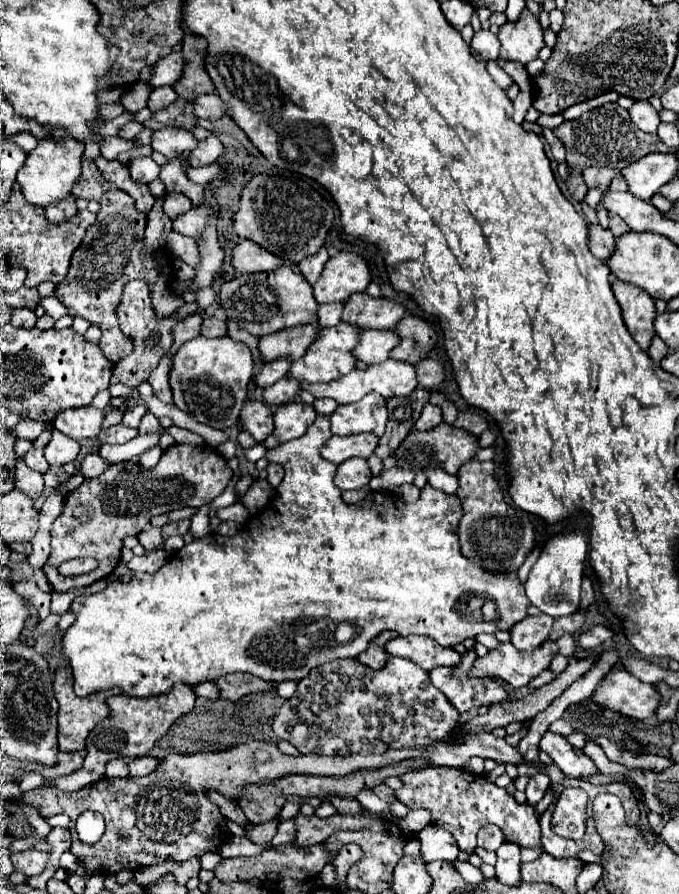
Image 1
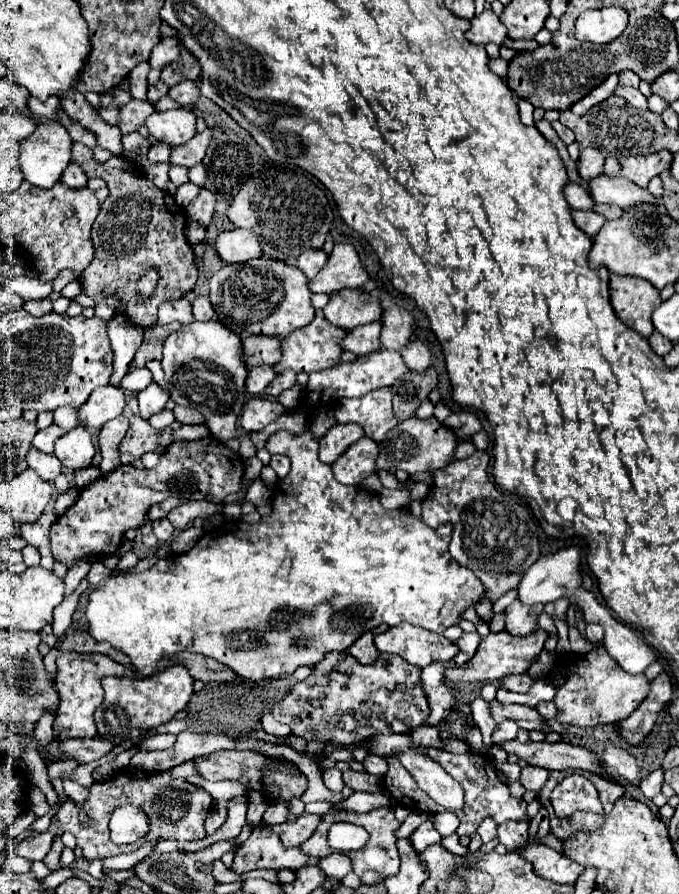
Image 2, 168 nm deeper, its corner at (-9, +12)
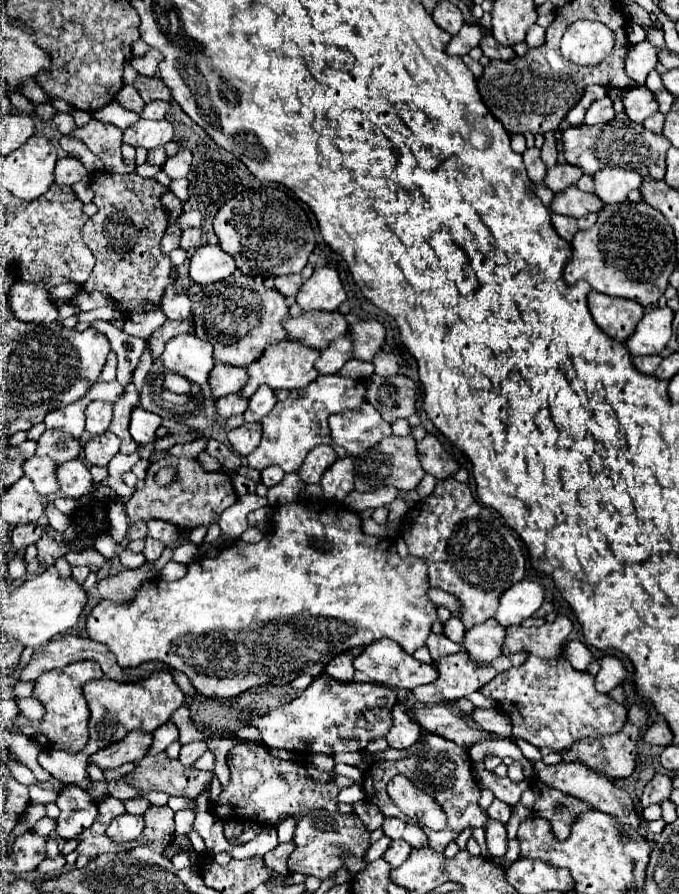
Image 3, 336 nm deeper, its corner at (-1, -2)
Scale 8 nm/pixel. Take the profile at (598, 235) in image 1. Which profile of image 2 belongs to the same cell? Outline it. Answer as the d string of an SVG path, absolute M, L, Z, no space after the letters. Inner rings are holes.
M573 210L571 216L573 216L577 228L581 228L587 236L595 236L599 232L599 228L605 224L605 218L591 210Z

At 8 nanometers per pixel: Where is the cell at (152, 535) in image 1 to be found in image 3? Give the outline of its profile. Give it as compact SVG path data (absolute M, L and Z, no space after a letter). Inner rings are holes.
M147 536L145 538L145 550L143 550L143 554L145 554L145 558L149 560L149 562L153 562L153 560L157 560L159 556L161 556L161 552L165 550L165 546L161 544L161 542L157 542L155 538L151 538L151 536Z

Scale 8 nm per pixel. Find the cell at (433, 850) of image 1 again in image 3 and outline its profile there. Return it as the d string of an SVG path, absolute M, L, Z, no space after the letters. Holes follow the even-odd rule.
M393 840L391 846L389 846L389 850L383 854L383 858L395 868L395 866L401 866L411 852L413 852L413 846L409 842L405 842L405 840Z

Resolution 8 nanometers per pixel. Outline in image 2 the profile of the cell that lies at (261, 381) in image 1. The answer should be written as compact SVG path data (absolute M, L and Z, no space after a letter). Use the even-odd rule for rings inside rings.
M257 366L249 368L249 378L245 380L245 392L253 396L261 396L261 392L267 388L267 384L275 378L273 366Z

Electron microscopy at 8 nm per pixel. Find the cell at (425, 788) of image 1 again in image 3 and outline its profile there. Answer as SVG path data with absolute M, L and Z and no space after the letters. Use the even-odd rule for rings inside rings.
M425 734L425 740L427 740L427 746L405 760L395 760L395 762L379 760L379 762L371 764L365 770L365 784L373 784L375 798L385 798L383 794L387 794L387 782L393 776L403 774L409 780L413 780L417 786L421 786L427 794L431 794L447 812L449 826L441 832L433 832L433 830L425 828L425 834L429 838L431 848L435 848L437 852L443 852L451 840L457 840L461 830L487 826L489 818L487 818L487 812L479 806L481 788L473 776L473 766L471 766L471 758L469 758L467 750L453 744L451 740L447 740L443 736L437 736L437 734Z

